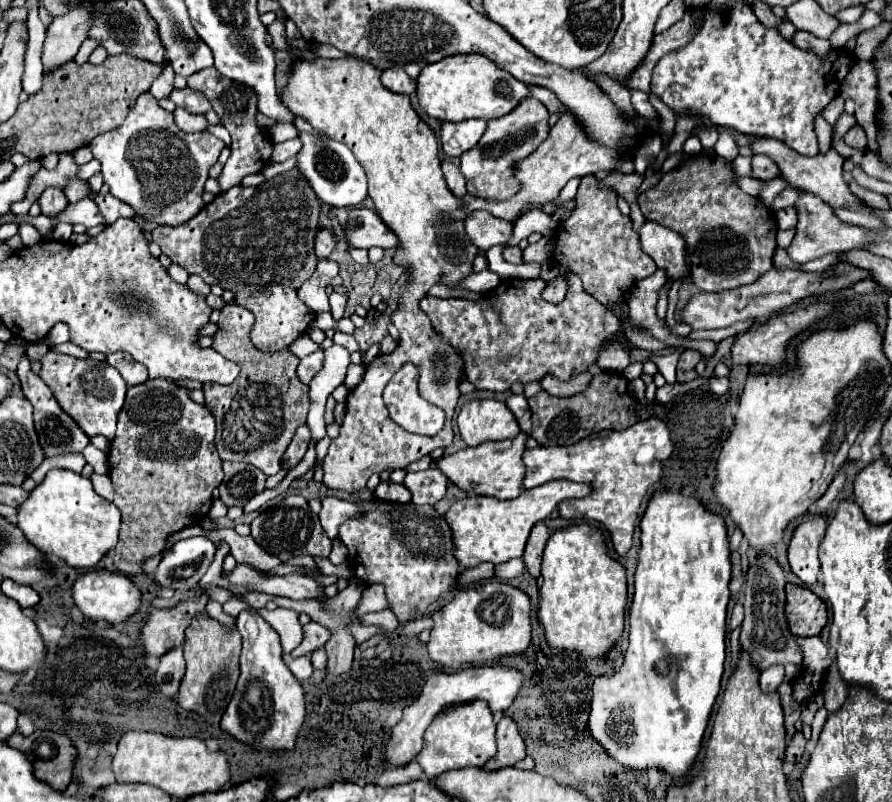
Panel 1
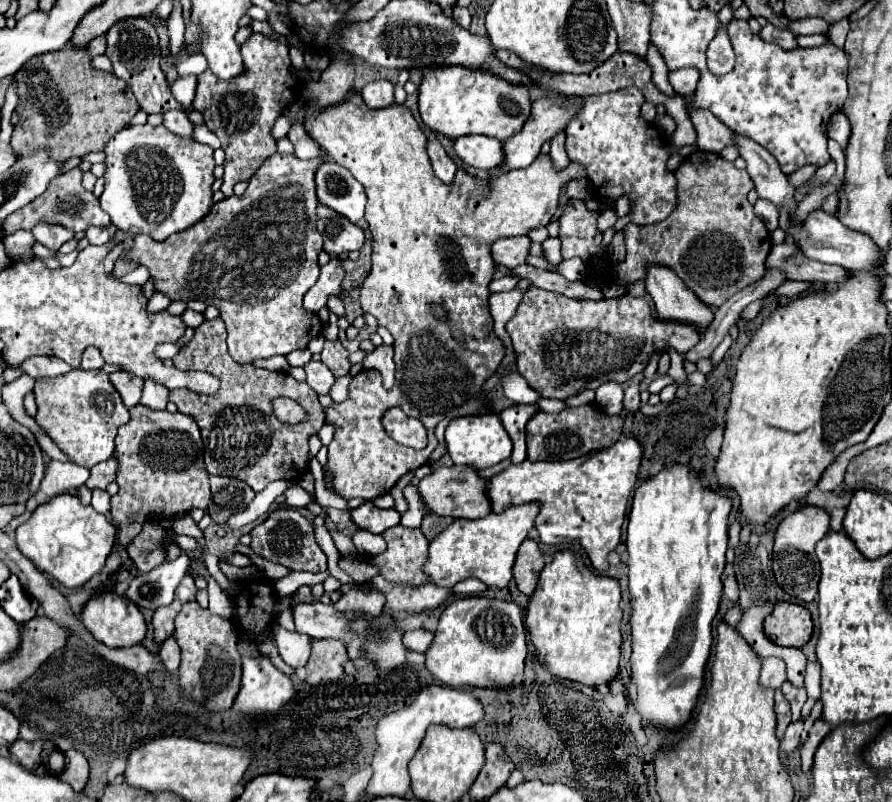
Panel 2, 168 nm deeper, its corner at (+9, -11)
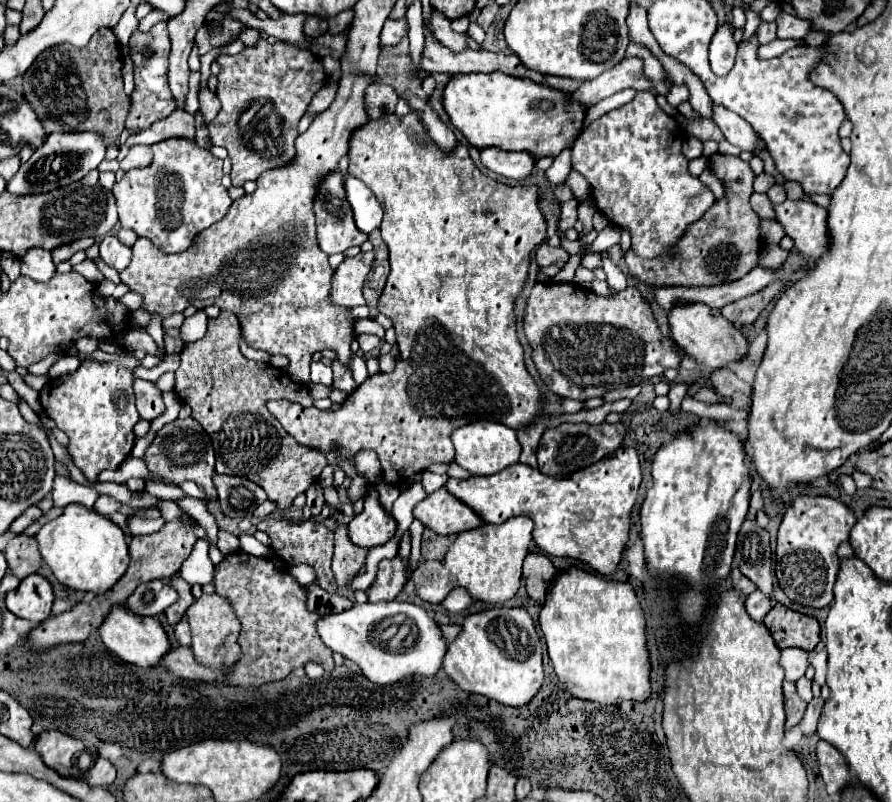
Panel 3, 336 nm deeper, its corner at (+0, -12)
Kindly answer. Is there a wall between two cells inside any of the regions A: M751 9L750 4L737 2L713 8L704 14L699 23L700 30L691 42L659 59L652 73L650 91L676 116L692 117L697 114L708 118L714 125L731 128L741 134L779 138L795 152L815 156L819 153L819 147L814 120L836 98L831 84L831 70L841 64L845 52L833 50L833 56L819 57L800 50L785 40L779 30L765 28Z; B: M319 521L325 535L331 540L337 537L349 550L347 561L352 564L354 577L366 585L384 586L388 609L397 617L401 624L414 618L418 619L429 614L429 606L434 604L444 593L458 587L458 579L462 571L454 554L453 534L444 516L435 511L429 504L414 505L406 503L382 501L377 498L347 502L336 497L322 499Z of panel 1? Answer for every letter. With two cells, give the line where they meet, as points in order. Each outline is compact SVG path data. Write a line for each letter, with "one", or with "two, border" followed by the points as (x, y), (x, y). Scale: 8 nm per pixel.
A: one
B: two, border (355, 503), (361, 509), (360, 513), (349, 517), (339, 527), (338, 536)

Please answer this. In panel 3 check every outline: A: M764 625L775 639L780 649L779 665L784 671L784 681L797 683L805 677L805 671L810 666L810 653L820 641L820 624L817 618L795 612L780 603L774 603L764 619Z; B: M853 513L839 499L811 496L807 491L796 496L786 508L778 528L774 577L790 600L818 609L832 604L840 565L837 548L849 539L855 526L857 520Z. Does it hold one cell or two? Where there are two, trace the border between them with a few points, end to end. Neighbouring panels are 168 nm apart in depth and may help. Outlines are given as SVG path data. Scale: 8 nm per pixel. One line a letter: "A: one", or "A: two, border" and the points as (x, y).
A: two, border (780, 649), (794, 646), (810, 652)
B: one

